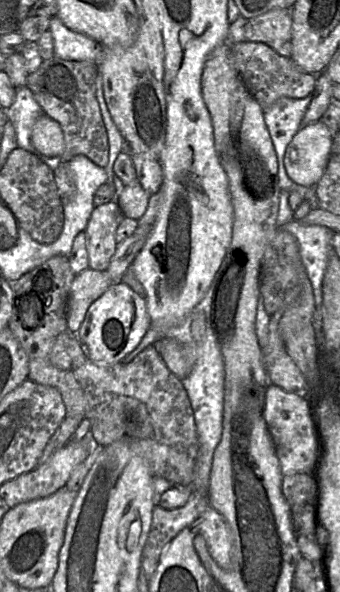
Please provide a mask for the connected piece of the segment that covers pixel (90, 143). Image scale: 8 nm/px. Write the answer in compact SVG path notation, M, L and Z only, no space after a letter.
M53 56L44 60L34 73L28 75L26 87L31 90L44 113L60 125L68 155L74 157L83 154L99 167L105 168L109 157L109 142L96 98L97 75L98 62L70 61Z

